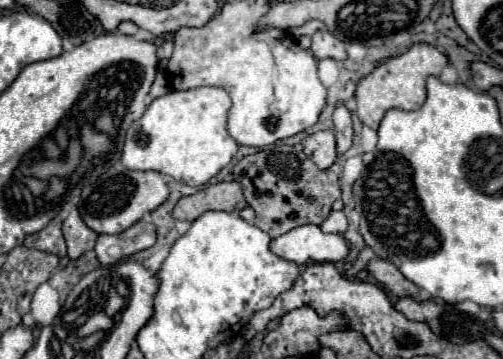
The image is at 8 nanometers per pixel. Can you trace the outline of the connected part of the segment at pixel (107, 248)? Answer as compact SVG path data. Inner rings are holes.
M139 220L137 224L133 224L131 228L127 228L121 234L115 234L115 236L101 234L97 238L95 252L97 252L99 262L103 266L109 266L109 264L117 264L117 262L129 258L131 254L135 254L139 250L151 248L155 244L155 238L157 238L155 226Z

